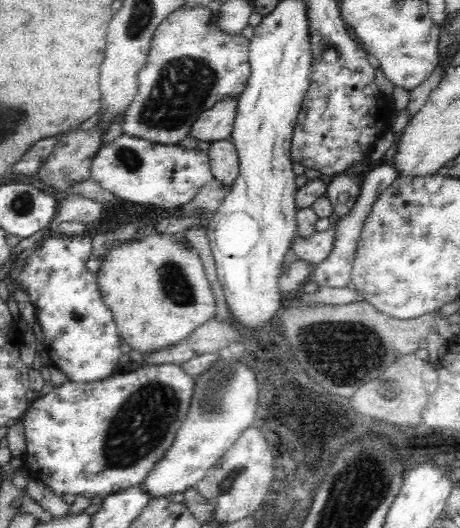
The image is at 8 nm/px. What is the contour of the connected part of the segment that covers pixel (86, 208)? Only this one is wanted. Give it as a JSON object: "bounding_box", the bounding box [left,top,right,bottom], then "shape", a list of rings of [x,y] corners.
{"bounding_box":[48,193,102,228],"shape":[[[74,193],[62,200],[58,200],[57,213],[54,215],[48,227],[54,228],[62,223],[82,223],[88,226],[94,224],[100,215],[102,205]]]}

